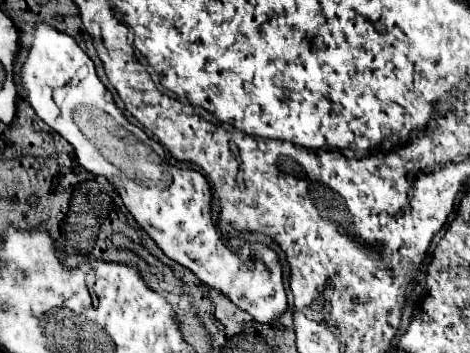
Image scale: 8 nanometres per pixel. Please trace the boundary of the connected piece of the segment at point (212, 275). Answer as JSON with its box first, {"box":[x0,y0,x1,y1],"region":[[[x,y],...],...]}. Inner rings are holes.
{"box":[21,25,287,323],"region":[[[37,25],[35,43],[21,69],[21,83],[27,89],[29,103],[33,105],[39,119],[75,147],[77,159],[87,171],[107,177],[117,187],[133,219],[147,231],[147,235],[169,259],[193,271],[205,285],[221,291],[259,323],[269,323],[285,313],[287,297],[283,289],[281,263],[275,251],[257,243],[251,245],[250,253],[250,245],[245,243],[239,254],[235,255],[223,243],[223,239],[217,237],[219,233],[213,225],[211,213],[213,195],[207,179],[193,169],[179,169],[171,165],[167,161],[167,155],[161,149],[155,149],[155,145],[159,145],[157,141],[147,137],[127,119],[123,127],[111,117],[123,113],[117,109],[113,95],[99,81],[93,61],[85,55],[85,51],[75,43],[73,37],[49,25]],[[117,167],[127,171],[129,177],[123,175],[123,171],[119,171]],[[139,173],[147,173],[147,177],[151,173],[151,177],[155,179],[155,187],[143,187],[143,183],[135,183],[135,179],[131,177],[145,177]]]}

